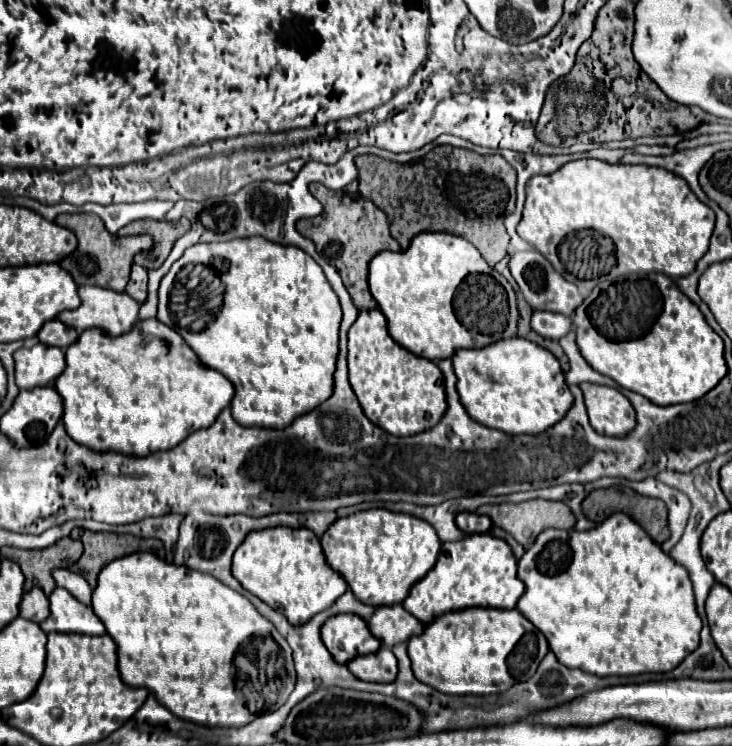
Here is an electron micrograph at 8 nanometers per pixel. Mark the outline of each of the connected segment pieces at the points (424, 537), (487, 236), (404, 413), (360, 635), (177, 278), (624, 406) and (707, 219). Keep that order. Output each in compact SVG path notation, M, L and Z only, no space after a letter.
M371 508L335 520L321 536L321 546L327 564L347 580L357 600L371 606L391 606L401 604L409 588L431 570L441 540L431 524L417 516Z
M435 146L427 156L423 156L423 160L411 164L399 164L365 154L355 158L355 166L359 170L359 194L373 200L387 214L391 236L399 242L401 250L407 250L411 238L419 232L449 232L469 240L491 266L507 256L509 234L503 226L503 216L505 208L515 206L515 170L503 156L481 156L465 148Z
M379 308L361 310L349 328L349 382L363 412L373 424L395 436L411 436L435 426L445 408L443 374L433 360L415 356L399 346L387 332L387 320Z
M339 614L321 626L321 638L335 662L347 664L355 656L377 652L379 640L371 636L367 622L357 614Z
M251 236L243 240L229 240L229 242L211 242L211 244L195 244L183 252L183 256L171 266L171 270L163 276L159 284L159 312L157 320L163 324L175 328L185 342L195 350L195 354L201 358L203 364L219 370L223 376L227 376L235 386L235 396L231 400L231 412L233 418L241 426L265 426L265 428L287 428L297 416L311 412L321 402L325 402L333 392L333 372L335 372L335 360L337 360L337 344L339 344L339 322L341 322L341 306L339 298L333 292L331 284L327 282L321 266L309 258L301 248L295 246L279 246L263 236Z
M583 382L579 384L585 396L591 426L605 436L625 436L635 428L635 410L631 402L615 388Z
M575 160L575 162L565 164L563 168L559 168L559 172L553 172L551 176L533 176L527 182L525 192L527 192L527 200L525 200L525 208L523 208L523 218L521 218L521 222L517 226L517 234L525 242L529 242L537 252L541 252L565 280L573 282L583 296L587 296L599 282L609 280L609 278L617 278L617 276L623 276L623 274L661 272L661 274L665 274L665 276L669 276L673 280L681 278L681 276L687 276L691 270L695 270L697 260L707 252L709 238L711 238L711 232L713 232L713 226L715 226L715 212L707 204L703 204L691 192L691 188L687 188L687 182L683 178L667 172L665 168L607 164L607 162L601 162L601 160Z

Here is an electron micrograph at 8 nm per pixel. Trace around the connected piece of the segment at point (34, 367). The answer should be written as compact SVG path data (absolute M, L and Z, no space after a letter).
M43 342L15 352L15 378L19 388L35 388L51 384L65 368L65 354Z

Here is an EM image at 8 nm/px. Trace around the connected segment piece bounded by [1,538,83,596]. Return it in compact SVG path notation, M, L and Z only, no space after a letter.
M63 538L57 544L43 548L43 550L19 550L19 548L1 548L3 556L15 560L25 574L27 586L39 586L45 590L49 596L55 590L55 580L53 580L53 570L55 568L69 568L77 558L81 556L81 542Z

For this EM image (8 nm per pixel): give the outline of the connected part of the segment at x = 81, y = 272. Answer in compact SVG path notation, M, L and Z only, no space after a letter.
M59 214L55 218L57 224L69 228L77 236L77 250L71 252L67 258L61 260L61 266L73 276L73 280L83 286L83 284L93 284L101 288L111 288L115 292L123 292L127 282L129 282L129 270L133 264L133 256L139 250L149 250L153 246L153 240L149 234L141 236L131 236L125 240L119 240L117 236L111 236L101 218L95 214Z

